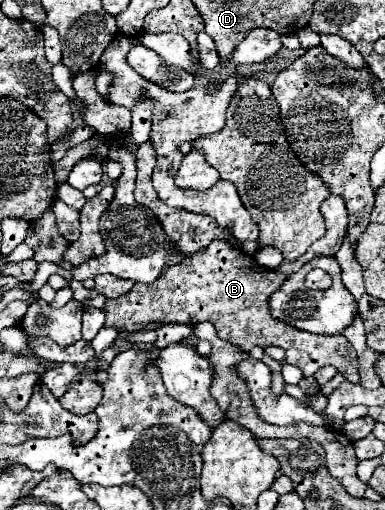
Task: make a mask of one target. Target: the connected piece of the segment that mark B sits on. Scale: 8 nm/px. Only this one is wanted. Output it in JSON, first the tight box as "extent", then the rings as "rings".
{"extent":[104,239,358,383],"rings":[[[214,239],[206,249],[194,253],[192,257],[184,257],[176,265],[170,265],[156,283],[136,283],[124,297],[108,299],[104,305],[106,327],[114,327],[122,333],[134,333],[146,329],[148,325],[158,327],[168,323],[184,323],[194,327],[210,321],[220,339],[236,345],[242,351],[250,351],[256,345],[262,349],[270,345],[282,347],[286,351],[286,363],[296,365],[304,377],[314,375],[324,365],[332,365],[344,373],[348,381],[358,383],[356,351],[344,335],[312,335],[270,315],[268,299],[282,287],[284,281],[284,273],[264,269],[252,255],[234,247],[228,239]]]}

